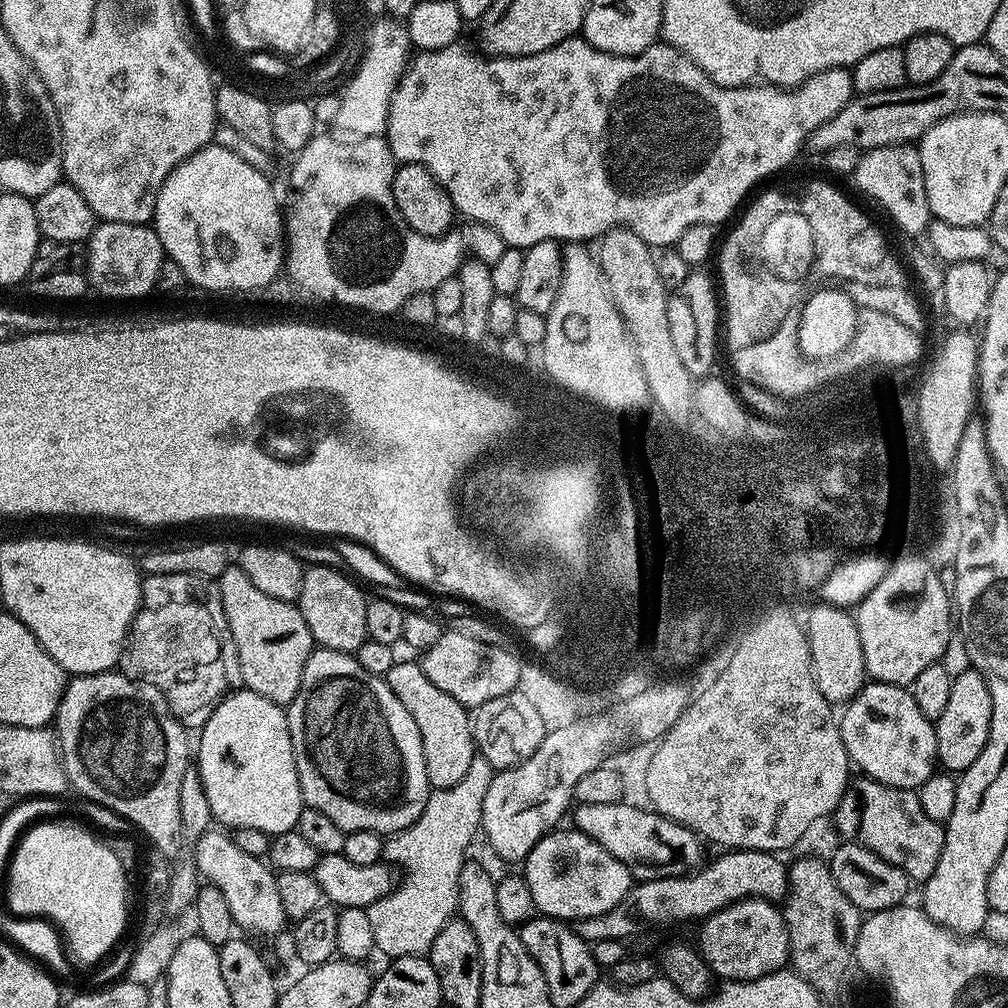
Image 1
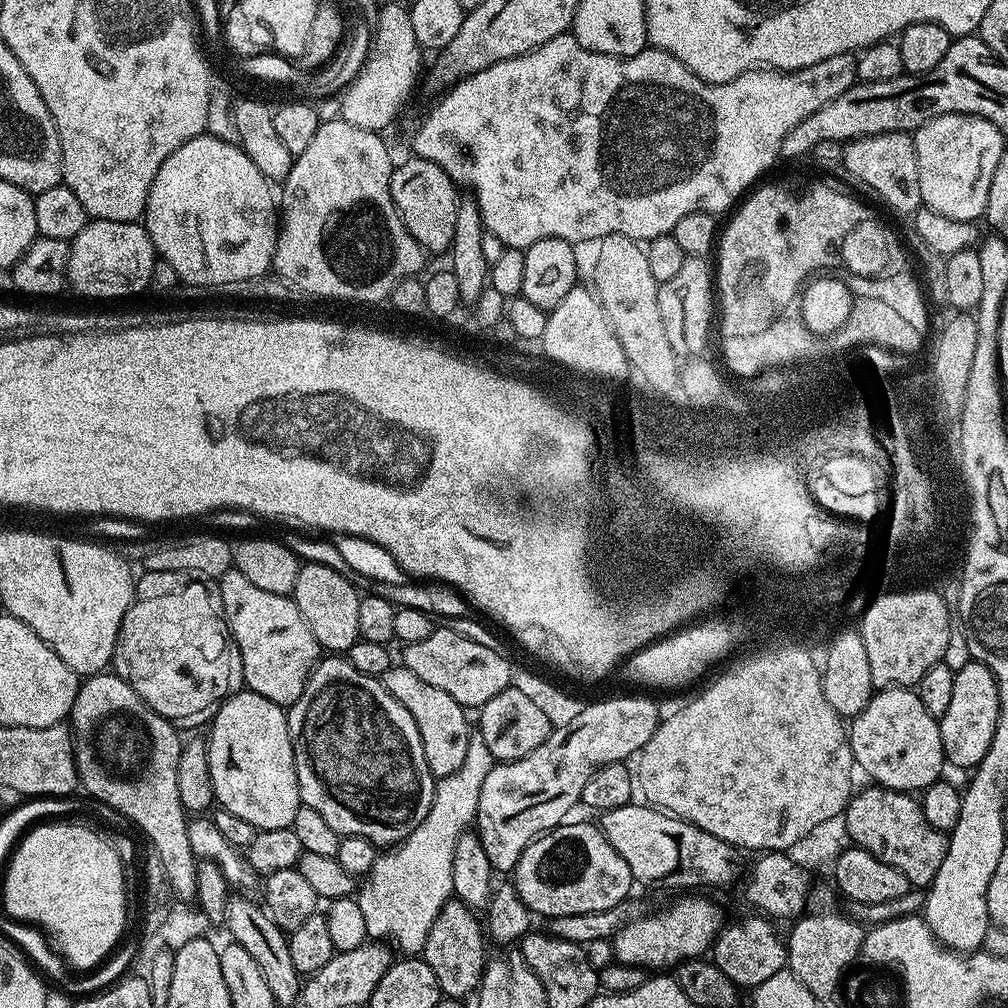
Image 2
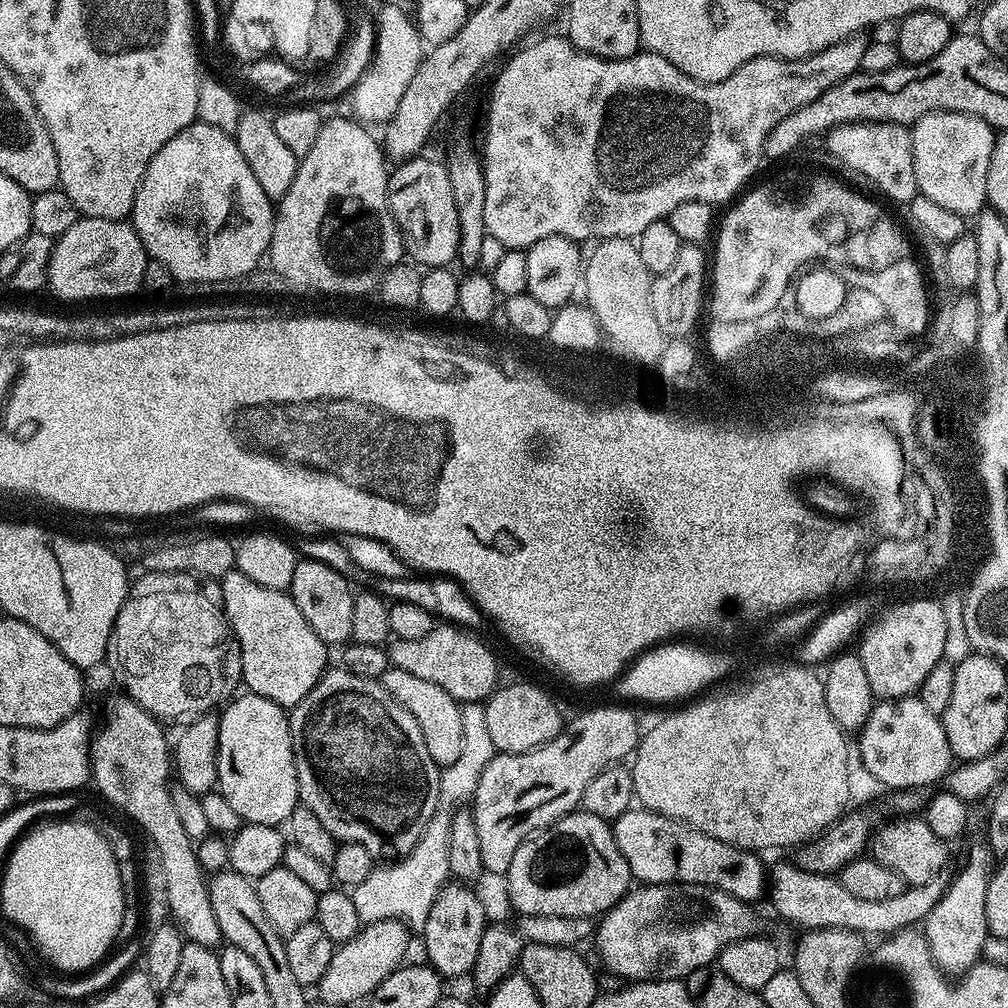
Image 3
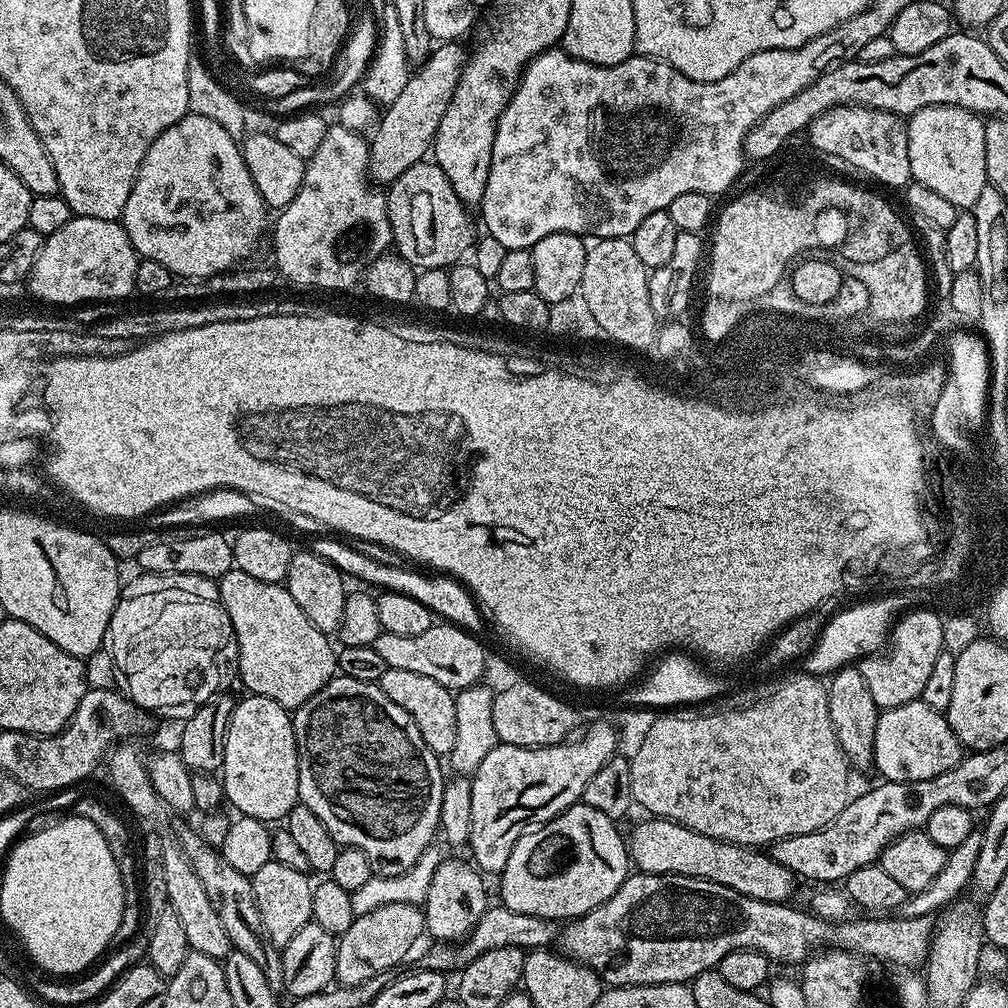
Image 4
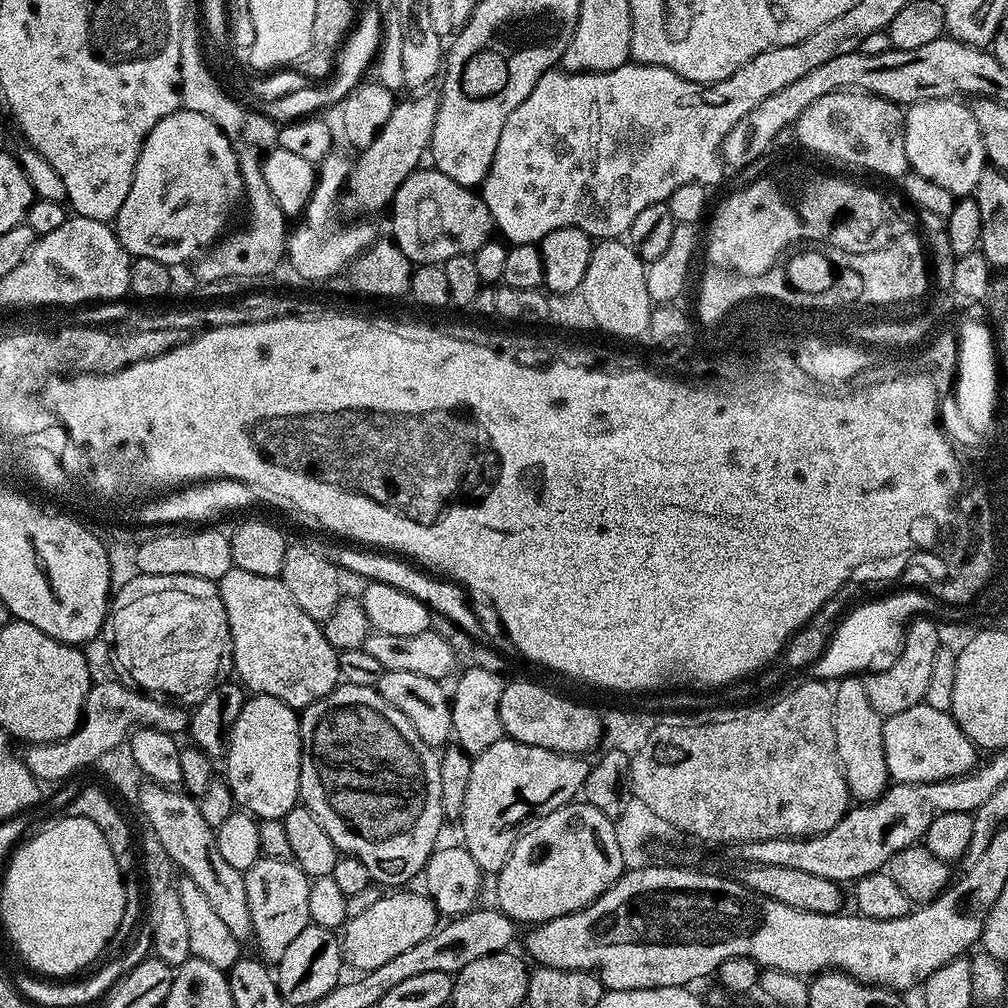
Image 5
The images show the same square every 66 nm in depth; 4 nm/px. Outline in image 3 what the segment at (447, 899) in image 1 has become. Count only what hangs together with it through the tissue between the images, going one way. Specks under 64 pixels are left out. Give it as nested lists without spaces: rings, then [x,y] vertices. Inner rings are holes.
[[[461,703],[462,710],[462,754],[450,766],[440,768],[440,797],[438,806],[414,850],[395,862],[373,867],[370,878],[351,889],[354,906],[358,910],[361,925],[387,920],[400,920],[409,929],[423,929],[426,918],[430,918],[430,906],[434,898],[450,880],[450,822],[459,808],[465,807],[476,795],[478,778],[482,770],[498,755],[494,741],[486,727],[484,704]]]

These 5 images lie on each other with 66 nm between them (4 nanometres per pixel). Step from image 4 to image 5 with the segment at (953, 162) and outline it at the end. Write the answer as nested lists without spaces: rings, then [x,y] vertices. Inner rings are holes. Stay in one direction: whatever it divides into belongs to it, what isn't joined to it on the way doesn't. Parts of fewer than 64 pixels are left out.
[[[956,98],[923,100],[907,105],[904,113],[904,145],[909,169],[922,178],[930,178],[937,186],[950,190],[957,198],[975,193],[978,178],[986,167],[982,134],[971,107]]]

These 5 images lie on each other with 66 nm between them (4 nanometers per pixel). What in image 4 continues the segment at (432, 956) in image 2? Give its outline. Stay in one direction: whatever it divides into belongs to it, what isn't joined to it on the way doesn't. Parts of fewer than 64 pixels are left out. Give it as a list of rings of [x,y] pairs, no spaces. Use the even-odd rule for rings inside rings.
[[[441,859],[438,870],[434,874],[434,878],[430,882],[430,890],[426,894],[422,905],[424,914],[424,927],[427,935],[436,942],[459,942],[469,936],[474,930],[474,926],[478,926],[478,922],[482,918],[482,914],[488,911],[490,901],[488,901],[488,888],[484,885],[485,877],[467,859],[464,860],[448,860]]]

